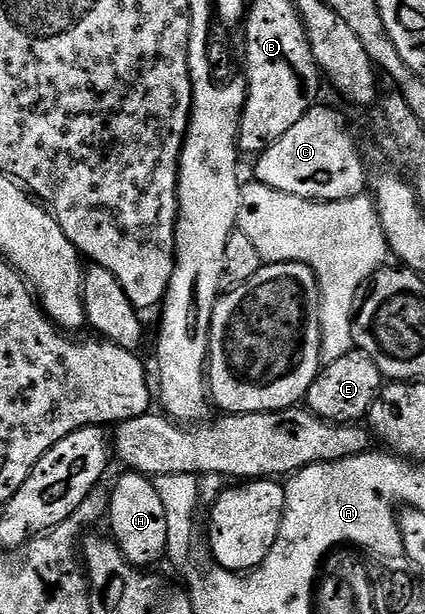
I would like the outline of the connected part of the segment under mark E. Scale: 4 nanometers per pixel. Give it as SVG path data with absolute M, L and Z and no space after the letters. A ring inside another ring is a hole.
M353 350L338 358L338 362L330 362L321 367L308 391L306 407L309 412L321 416L323 420L329 420L332 424L354 424L367 417L381 387L382 377L378 366L374 366L366 353Z

